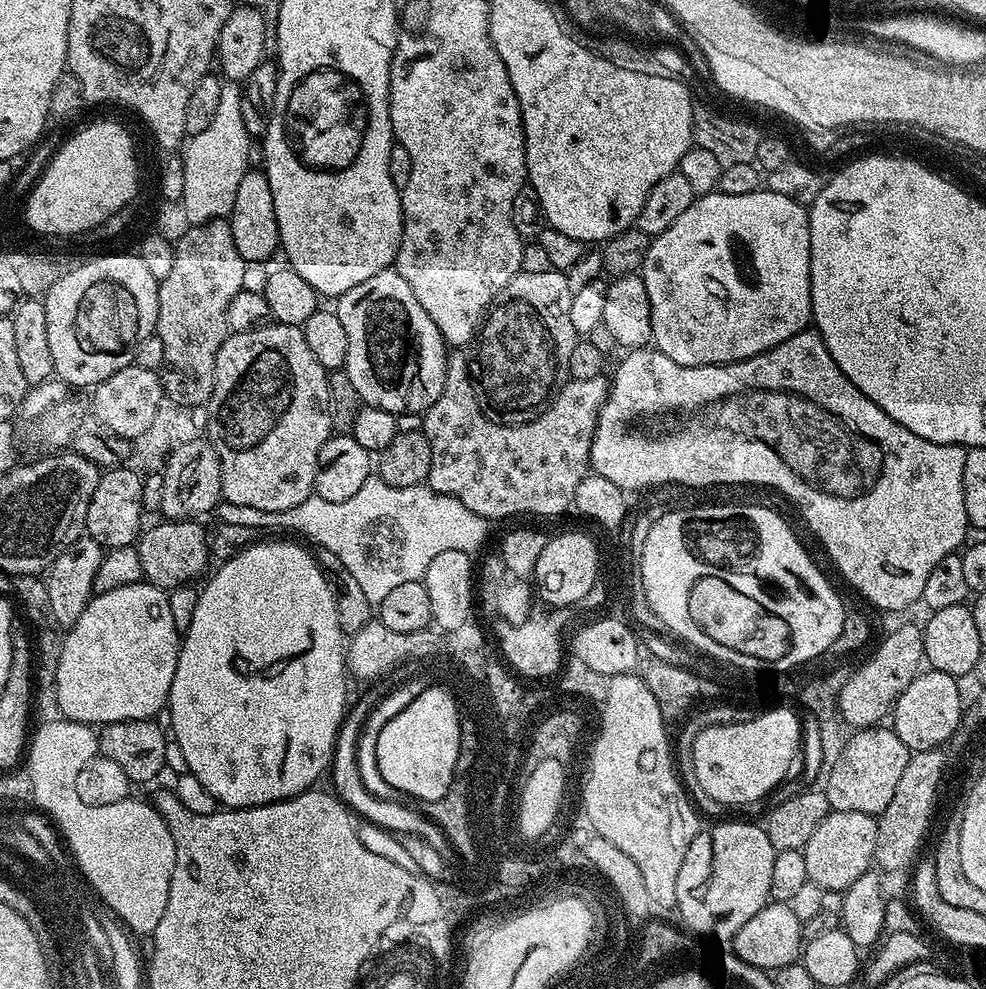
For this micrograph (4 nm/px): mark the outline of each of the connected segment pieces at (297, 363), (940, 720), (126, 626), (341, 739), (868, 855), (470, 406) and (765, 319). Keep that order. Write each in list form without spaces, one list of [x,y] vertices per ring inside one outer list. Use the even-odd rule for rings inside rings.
[[[271,323],[249,332],[233,332],[218,350],[214,390],[207,402],[207,440],[221,460],[221,494],[225,501],[262,511],[285,512],[313,495],[318,454],[333,435],[330,422],[328,372],[306,346],[303,327]]]
[[[924,670],[913,678],[906,690],[902,690],[890,712],[890,727],[912,752],[939,748],[958,728],[961,705],[956,683],[955,676],[935,670]]]
[[[147,582],[122,586],[119,590],[110,590],[107,594],[93,595],[92,599],[88,601],[86,610],[82,610],[82,614],[62,636],[54,693],[56,692],[56,704],[60,707],[59,715],[63,719],[89,726],[103,726],[114,722],[126,722],[127,720],[150,720],[157,715],[155,712],[163,713],[165,711],[170,686],[174,682],[174,670],[178,666],[178,654],[180,653],[180,641],[182,639],[182,634],[174,626],[173,615],[170,614],[168,595],[169,593],[165,589],[157,588],[155,584]]]
[[[368,692],[365,696],[355,697],[354,703],[347,709],[344,723],[340,726],[340,732],[336,735],[336,748],[332,752],[332,763],[330,765],[330,777],[332,776],[331,787],[334,789],[335,795],[357,817],[365,816],[372,824],[377,824],[380,828],[385,828],[388,832],[396,832],[395,834],[414,834],[421,836],[426,842],[430,842],[430,846],[434,846],[434,850],[438,850],[438,854],[442,854],[445,858],[451,857],[454,847],[451,841],[445,836],[443,829],[439,825],[428,819],[424,813],[415,808],[407,808],[404,802],[400,800],[383,800],[375,797],[363,785],[362,777],[359,773],[358,758],[356,757],[356,747],[359,744],[359,736],[361,729],[357,722],[363,722],[372,712],[378,701],[377,694]],[[356,720],[356,722],[352,721]],[[360,815],[360,816],[359,816]]]
[[[829,811],[802,849],[809,881],[820,889],[843,893],[860,875],[869,871],[876,854],[876,822],[877,817],[866,814]]]
[[[464,356],[449,359],[446,382],[434,406],[423,413],[422,431],[430,442],[433,457],[426,481],[438,494],[453,496],[474,510],[474,514],[489,522],[504,520],[507,516],[560,516],[573,507],[578,486],[589,475],[592,458],[592,439],[598,414],[608,397],[609,381],[598,378],[569,379],[560,391],[548,401],[548,408],[538,418],[525,424],[495,424],[484,415],[474,376],[468,373],[468,360]]]
[[[718,190],[707,196],[697,196],[695,202],[681,214],[678,222],[670,226],[662,235],[649,243],[644,259],[642,275],[646,294],[650,298],[650,318],[652,319],[651,343],[657,352],[674,358],[682,366],[702,366],[703,364],[735,364],[737,360],[748,360],[759,352],[768,352],[774,346],[794,338],[794,334],[805,331],[812,320],[812,283],[810,282],[810,222],[809,209],[798,201],[792,201],[783,194],[761,190],[750,194],[722,194]]]

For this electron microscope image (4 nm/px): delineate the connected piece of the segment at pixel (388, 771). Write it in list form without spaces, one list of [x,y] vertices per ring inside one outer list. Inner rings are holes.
[[[428,692],[428,695],[421,696],[404,715],[395,714],[378,735],[377,766],[382,777],[405,797],[413,796],[416,802],[442,799],[447,794],[455,774],[453,760],[456,757],[456,738],[460,735],[459,726],[454,700],[450,700],[442,692]]]

